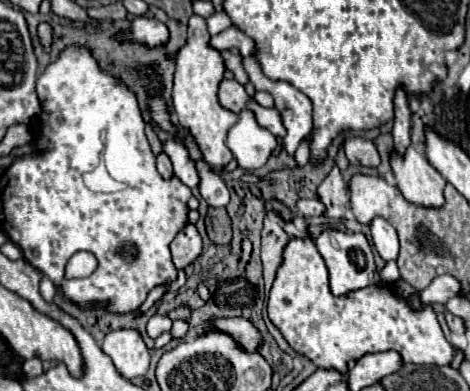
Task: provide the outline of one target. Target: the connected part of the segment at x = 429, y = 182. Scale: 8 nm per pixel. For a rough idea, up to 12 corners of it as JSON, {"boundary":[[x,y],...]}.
{"boundary":[[414,146],[392,154],[398,190],[418,208],[444,206],[446,180]]}

